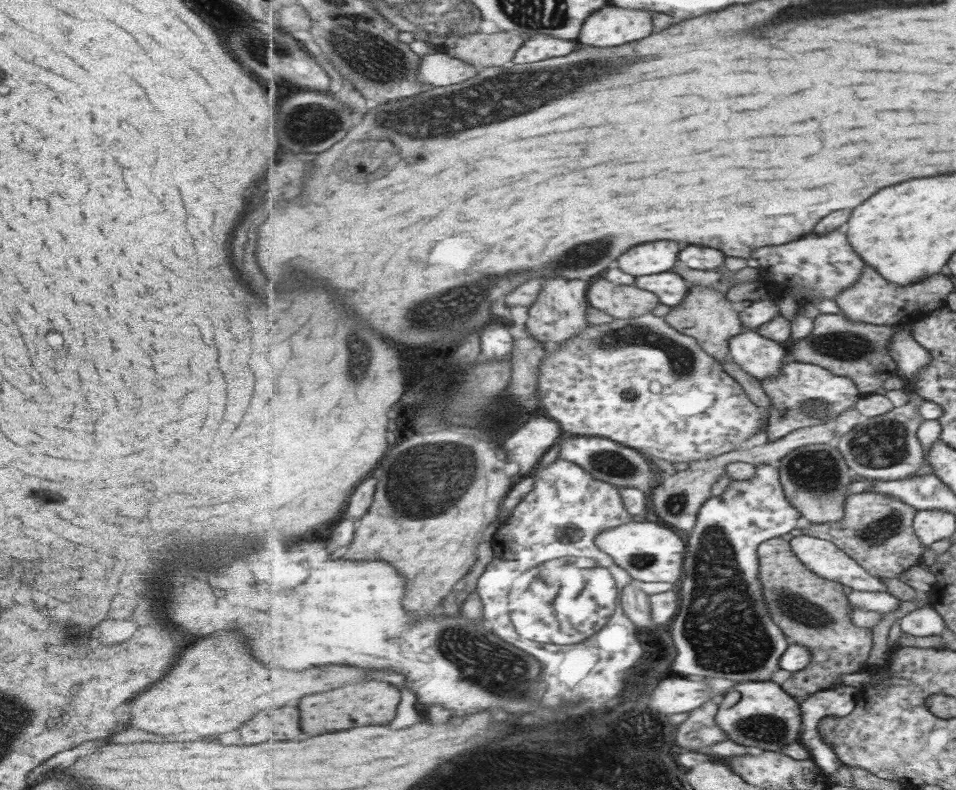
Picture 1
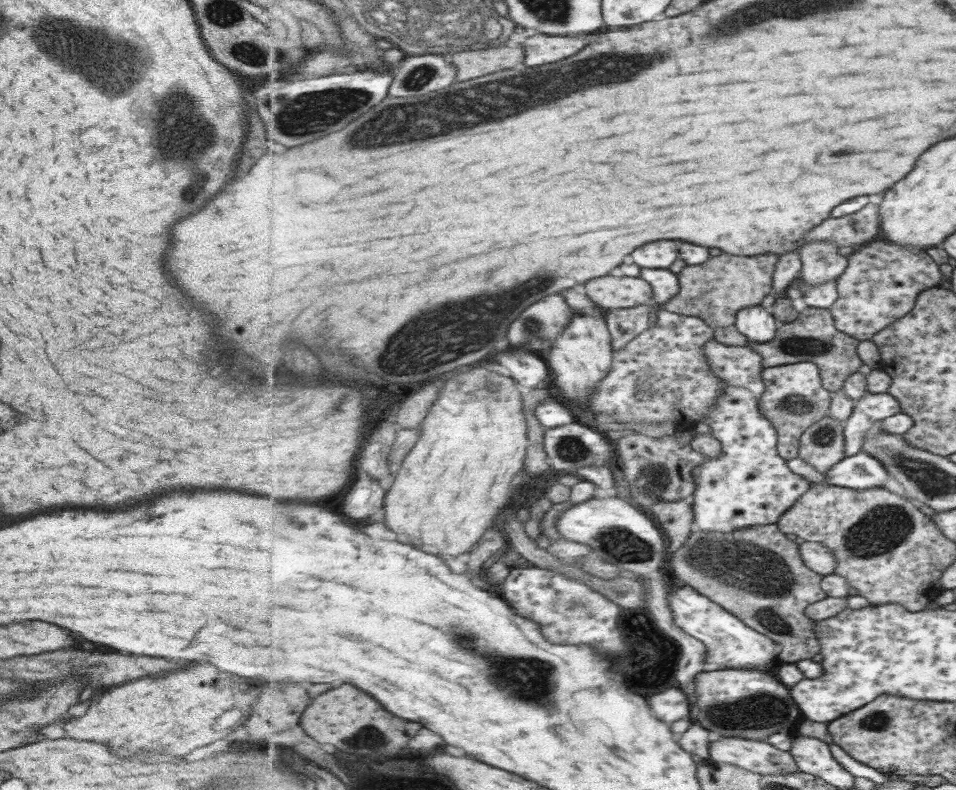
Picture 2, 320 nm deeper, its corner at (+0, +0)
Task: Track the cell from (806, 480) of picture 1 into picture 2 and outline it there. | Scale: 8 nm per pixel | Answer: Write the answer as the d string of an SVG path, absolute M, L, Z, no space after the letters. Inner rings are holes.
M831 415L811 425L802 436L800 456L825 475L846 456L845 424Z

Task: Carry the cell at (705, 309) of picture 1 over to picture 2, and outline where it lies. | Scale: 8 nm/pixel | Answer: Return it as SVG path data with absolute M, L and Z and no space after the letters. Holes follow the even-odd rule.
M721 254L701 266L686 266L681 274L681 294L674 296L665 306L685 317L702 318L715 330L733 326L741 309L761 304L763 298L773 292L779 262L780 256L777 254L751 257Z

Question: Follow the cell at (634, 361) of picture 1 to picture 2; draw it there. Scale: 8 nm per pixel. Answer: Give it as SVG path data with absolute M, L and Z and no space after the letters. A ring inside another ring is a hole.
M663 307L663 318L659 318L659 322L636 336L625 348L614 351L614 365L609 376L596 386L596 391L587 404L586 409L594 415L610 414L616 422L625 424L633 421L659 423L672 420L676 430L695 429L698 422L704 428L708 426L705 420L719 404L727 386L714 373L706 354L706 346L715 338L716 330L702 318L685 317L684 314Z

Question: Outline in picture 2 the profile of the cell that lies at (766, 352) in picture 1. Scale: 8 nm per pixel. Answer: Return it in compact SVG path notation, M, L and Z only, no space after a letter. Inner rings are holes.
M757 305L741 309L735 326L751 343L764 343L773 341L778 336L779 322L769 309Z

